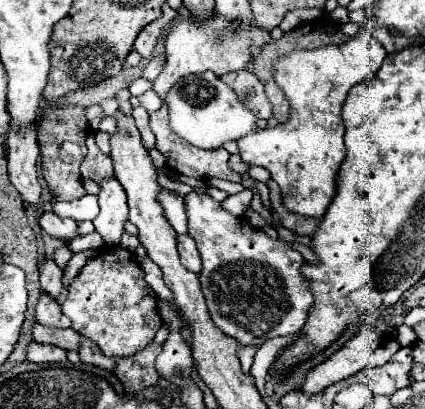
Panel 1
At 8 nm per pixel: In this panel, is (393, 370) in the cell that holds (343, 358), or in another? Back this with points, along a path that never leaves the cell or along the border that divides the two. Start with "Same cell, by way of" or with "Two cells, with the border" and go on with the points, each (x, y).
Two cells, with the border (345, 380), (358, 374), (361, 370), (385, 366), (400, 350), (400, 347)

